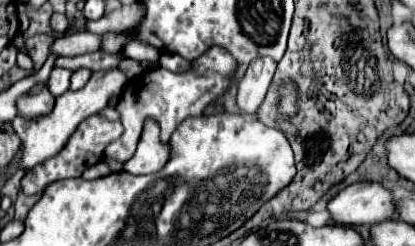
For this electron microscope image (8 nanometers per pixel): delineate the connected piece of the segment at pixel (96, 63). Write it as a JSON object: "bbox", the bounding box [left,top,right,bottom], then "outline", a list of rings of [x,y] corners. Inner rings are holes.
{"bbox":[55,50,119,72],"outline":[[[97,50],[93,54],[83,54],[83,56],[75,56],[75,58],[57,58],[55,64],[63,66],[63,68],[71,68],[71,70],[85,66],[93,72],[99,72],[99,70],[113,70],[119,64],[119,56],[111,56],[111,54]]]}

